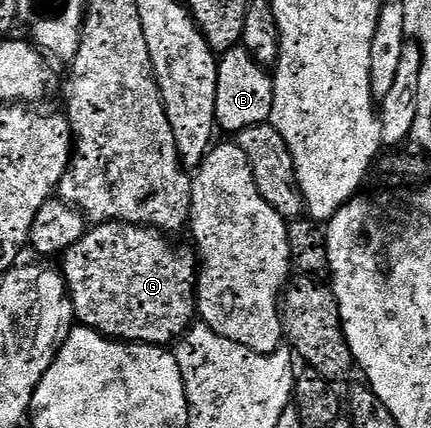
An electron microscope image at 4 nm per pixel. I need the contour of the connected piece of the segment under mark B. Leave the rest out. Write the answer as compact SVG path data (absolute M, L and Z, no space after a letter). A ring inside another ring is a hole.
M239 46L229 48L221 53L218 60L218 77L216 78L216 114L217 127L231 134L248 130L257 124L267 123L272 114L274 82L271 73L259 64L246 49Z

